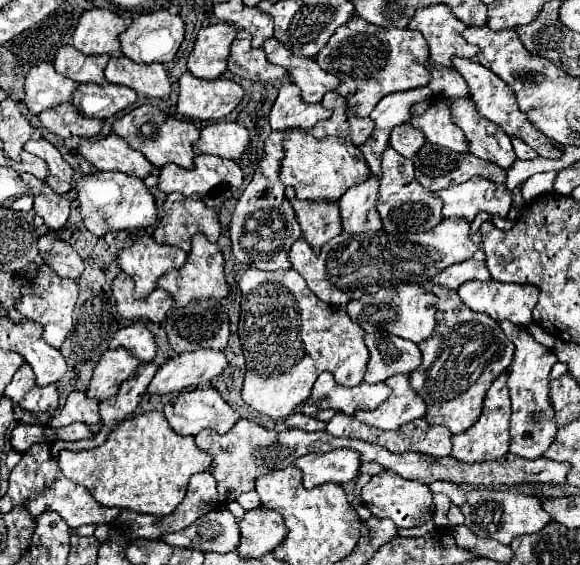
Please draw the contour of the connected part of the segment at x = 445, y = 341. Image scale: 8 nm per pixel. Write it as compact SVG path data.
M425 282L423 286L439 298L437 324L435 334L419 344L423 362L409 374L409 384L427 404L425 420L429 424L443 424L451 434L459 434L479 420L483 396L489 390L491 380L511 364L513 344L495 320L469 310L455 290L435 286L433 282Z

